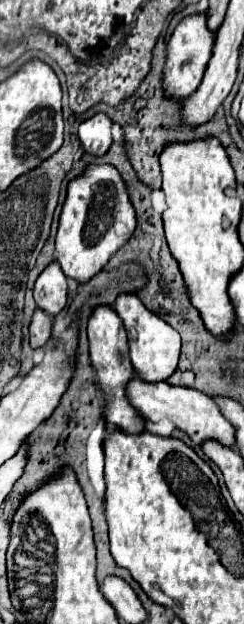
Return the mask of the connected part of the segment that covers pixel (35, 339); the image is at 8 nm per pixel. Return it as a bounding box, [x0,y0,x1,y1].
[30,309,52,347]

